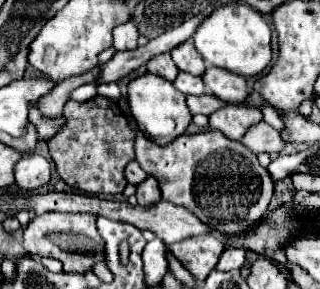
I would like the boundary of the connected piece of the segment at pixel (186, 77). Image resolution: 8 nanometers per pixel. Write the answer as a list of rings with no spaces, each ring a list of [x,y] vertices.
[[[179,72],[179,76],[177,76],[177,80],[173,82],[173,86],[175,86],[179,92],[187,94],[187,96],[189,96],[189,94],[201,96],[201,94],[207,92],[203,78],[193,76],[193,74],[185,74],[185,72]]]

